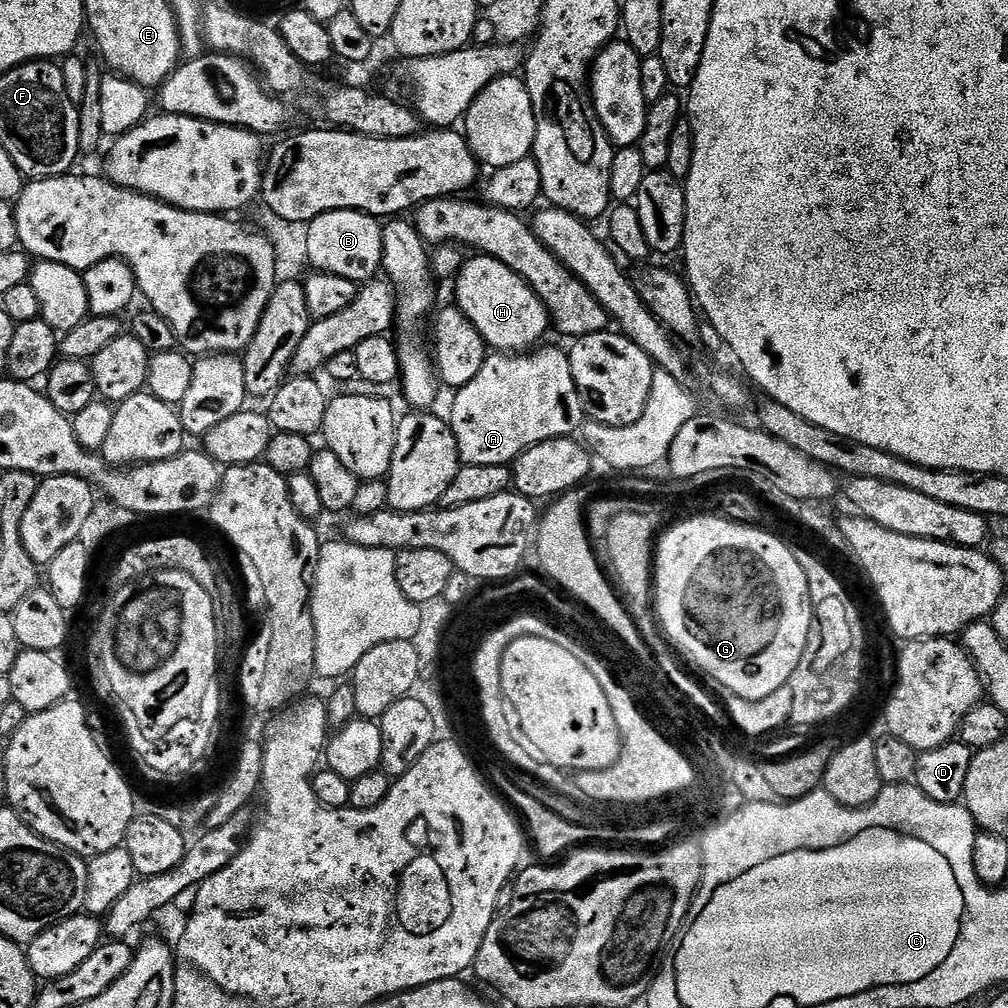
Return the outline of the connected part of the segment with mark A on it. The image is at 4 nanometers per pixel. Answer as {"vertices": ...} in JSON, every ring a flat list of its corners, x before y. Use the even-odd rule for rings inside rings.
{"vertices":[[540,346,523,354,489,355,482,370,478,370,472,381,453,395,456,397,452,400,450,423,464,464,511,465,523,452,530,450,530,446,538,446,538,442,572,436,581,431,586,413,572,377,567,351,563,347,544,347]]}

